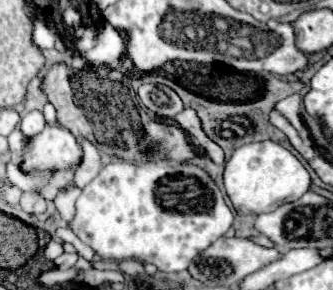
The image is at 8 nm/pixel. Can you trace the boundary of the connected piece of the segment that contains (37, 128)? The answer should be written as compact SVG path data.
M29 111L29 113L23 115L23 119L21 119L21 131L27 137L35 137L43 129L45 129L45 117L43 117L41 111Z

